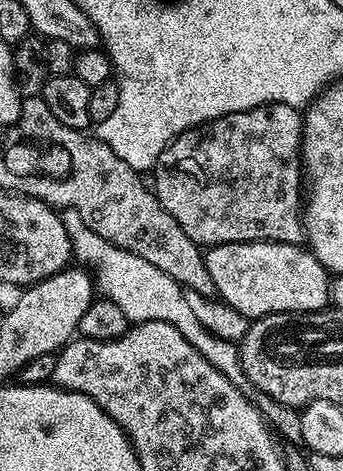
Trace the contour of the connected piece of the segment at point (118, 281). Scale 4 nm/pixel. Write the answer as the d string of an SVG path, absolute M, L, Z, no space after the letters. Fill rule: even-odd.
M65 208L60 211L62 224L66 233L69 234L71 250L76 261L84 265L93 264L92 269L96 278L98 291L108 300L117 303L124 311L128 321L133 324L144 324L147 321L167 321L170 325L181 331L182 337L211 366L214 366L233 383L237 389L241 390L271 425L272 429L289 444L301 442L301 422L300 411L289 405L277 402L275 398L266 394L260 387L255 386L241 366L238 345L232 340L217 338L210 334L201 326L201 322L194 317L193 310L190 309L186 298L186 291L183 286L164 271L157 269L151 262L146 262L145 258L139 258L132 252L125 251L107 240L101 238L96 231L89 229L85 222L81 220L81 214L73 208Z

